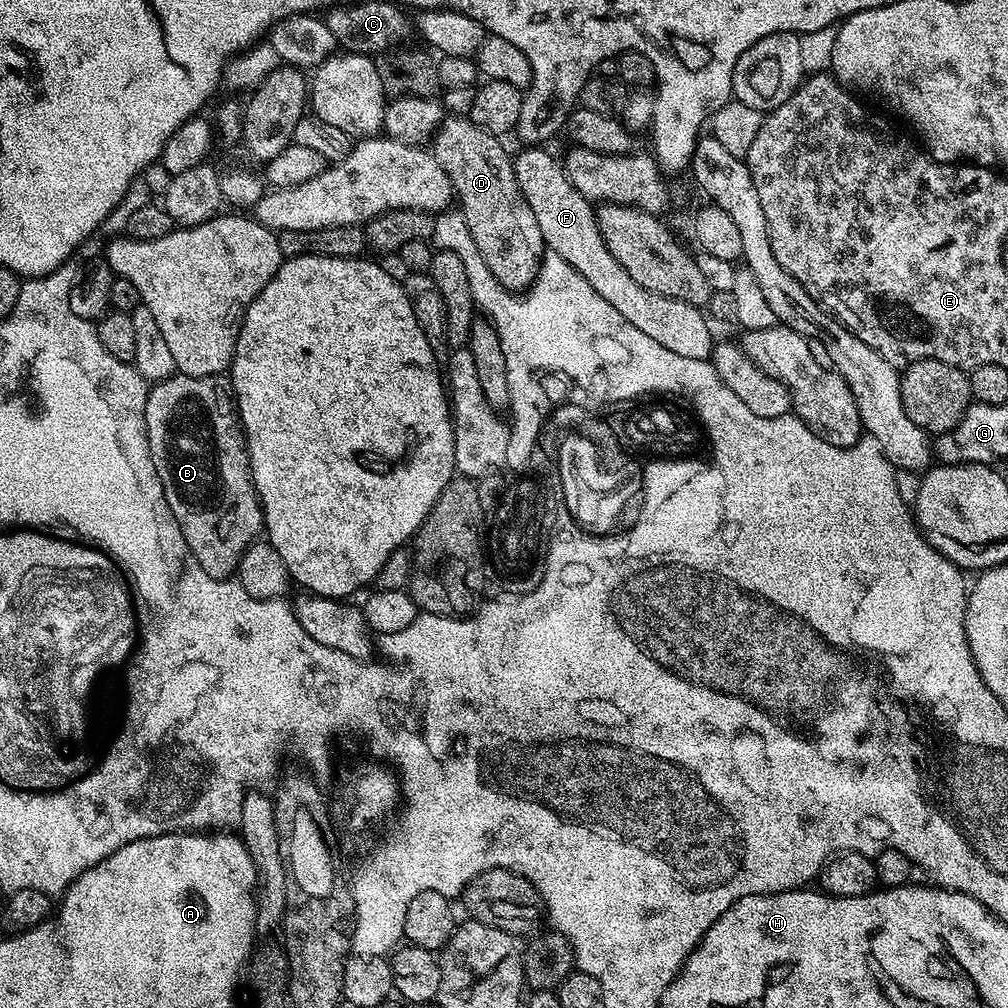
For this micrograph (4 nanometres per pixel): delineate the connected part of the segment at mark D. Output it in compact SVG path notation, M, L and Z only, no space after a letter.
M449 115L436 129L430 141L430 151L438 166L446 170L455 199L458 201L459 211L464 213L466 226L470 226L470 235L474 238L482 258L490 266L494 278L498 278L498 282L510 292L520 294L535 282L546 249L542 229L534 219L534 210L530 210L526 198L522 198L516 166L510 152L508 156L507 150L504 149L504 142L492 132L482 130L482 126L478 126L467 115Z

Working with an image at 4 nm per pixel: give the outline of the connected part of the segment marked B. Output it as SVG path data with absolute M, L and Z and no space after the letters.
M179 374L155 381L148 389L144 425L148 431L154 470L158 470L166 502L190 546L193 558L202 570L206 570L206 574L228 578L239 569L244 551L261 535L264 511L260 509L260 499L256 497L252 481L252 467L248 465L248 446L240 426L240 413L236 411L229 385L220 382L215 376Z

